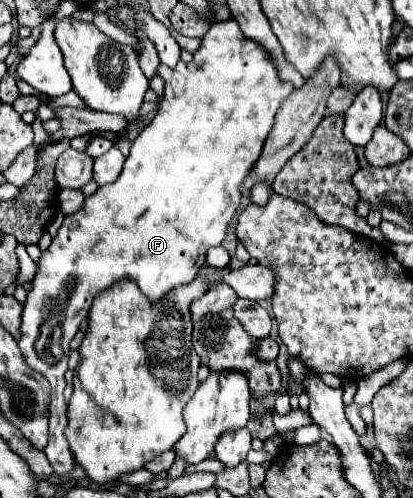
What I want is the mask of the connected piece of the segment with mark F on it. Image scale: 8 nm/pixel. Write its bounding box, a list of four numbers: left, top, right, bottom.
[18,19,294,475]

